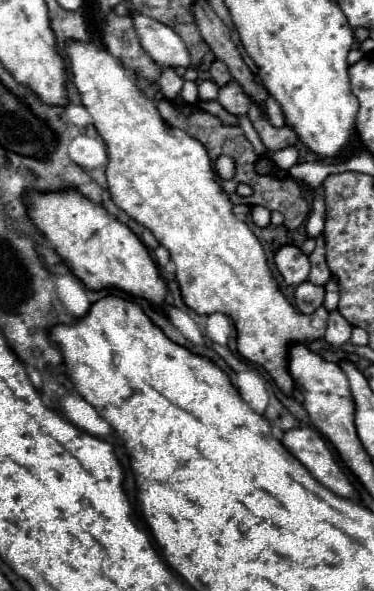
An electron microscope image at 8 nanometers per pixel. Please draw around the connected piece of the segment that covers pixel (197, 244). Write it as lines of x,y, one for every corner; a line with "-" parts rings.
67,42
67,56
71,60
73,82
81,94
83,106
95,120
95,128
99,136
107,144
109,164
107,164
107,182
113,202
125,210
133,220
141,226
149,228
153,236
165,246
175,264
177,282
181,288
183,302
195,310
197,314
213,314
221,312
229,316
237,330
237,350
239,354
263,366
279,390
285,396
295,396
295,382
289,374
289,348
291,344
309,344
313,340
323,338
327,326
327,310
321,306
313,314
301,314
291,308
287,298
281,294
273,272
269,270
267,256
263,252
261,242
253,234
253,230
239,222
233,214
233,204
223,188
217,184
211,160
203,144
183,130
175,130
165,124
159,116
155,102
151,102
133,82
133,76
127,68
119,66
117,60
95,42

